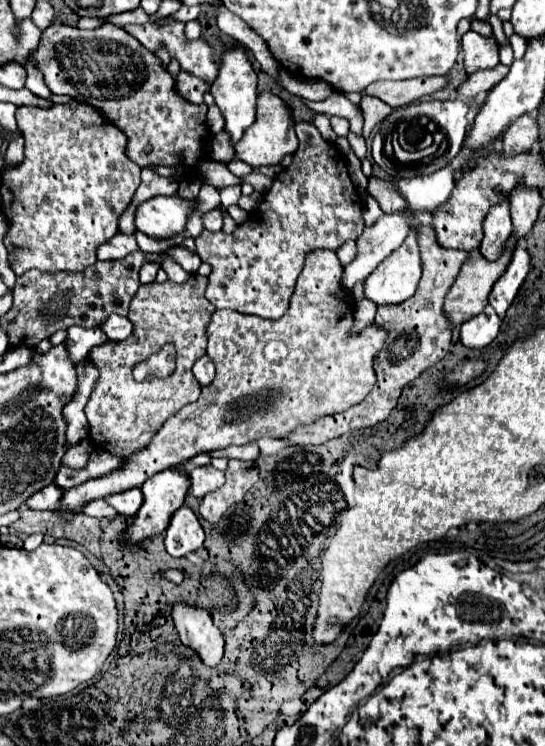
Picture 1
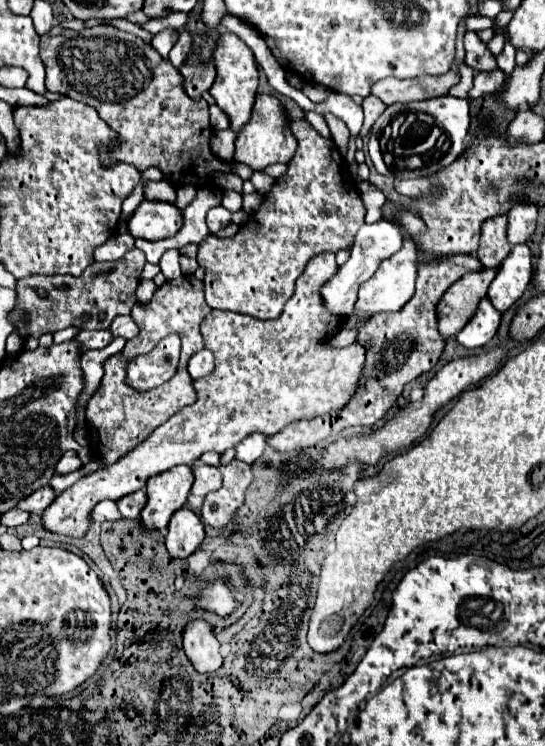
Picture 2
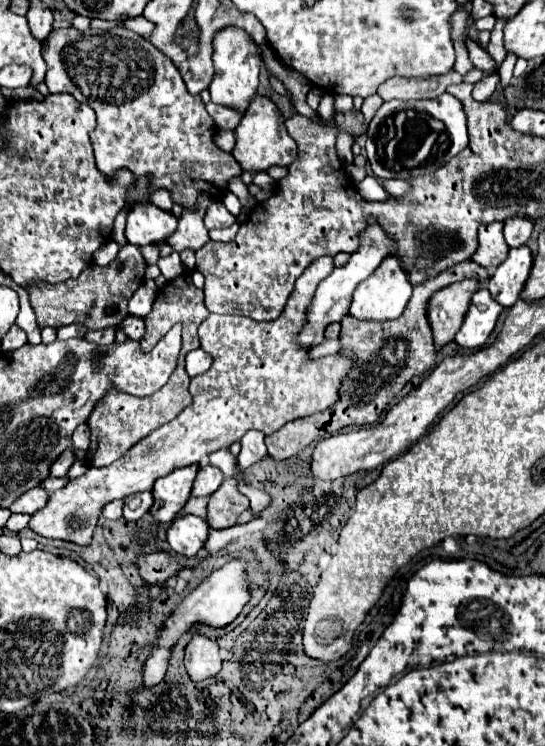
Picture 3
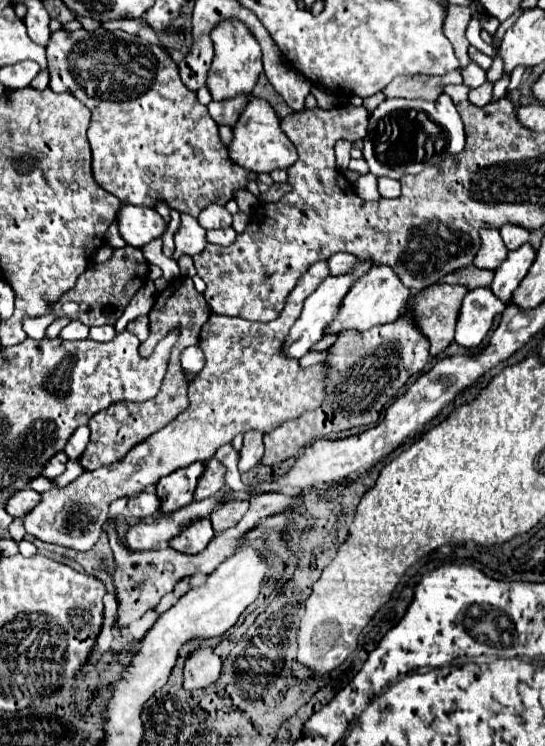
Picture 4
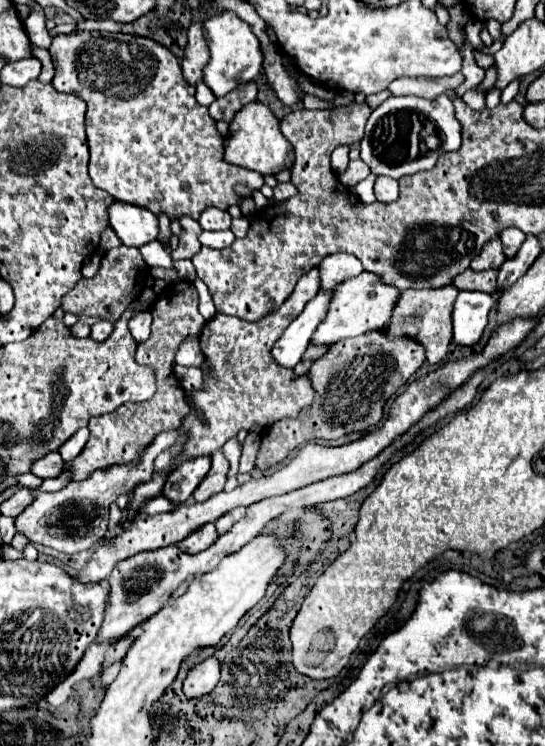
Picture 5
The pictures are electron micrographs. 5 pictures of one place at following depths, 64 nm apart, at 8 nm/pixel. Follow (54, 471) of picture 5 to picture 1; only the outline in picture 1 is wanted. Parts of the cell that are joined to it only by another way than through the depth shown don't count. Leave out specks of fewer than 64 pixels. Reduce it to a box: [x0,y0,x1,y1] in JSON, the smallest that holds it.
[62,438,94,468]

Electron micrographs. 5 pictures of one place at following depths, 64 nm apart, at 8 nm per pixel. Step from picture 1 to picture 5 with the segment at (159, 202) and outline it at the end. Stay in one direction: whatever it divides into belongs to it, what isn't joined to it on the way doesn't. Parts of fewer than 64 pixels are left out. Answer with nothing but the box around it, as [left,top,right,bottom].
[108,200,158,248]

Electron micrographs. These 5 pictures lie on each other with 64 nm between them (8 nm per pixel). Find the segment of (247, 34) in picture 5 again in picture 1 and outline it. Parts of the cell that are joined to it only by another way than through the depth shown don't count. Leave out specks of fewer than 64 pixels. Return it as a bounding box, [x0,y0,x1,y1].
[210,46,256,144]

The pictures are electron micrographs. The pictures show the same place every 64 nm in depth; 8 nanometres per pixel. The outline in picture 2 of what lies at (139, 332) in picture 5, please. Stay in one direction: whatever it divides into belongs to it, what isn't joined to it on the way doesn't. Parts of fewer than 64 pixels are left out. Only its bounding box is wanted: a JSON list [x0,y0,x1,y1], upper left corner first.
[110,316,140,340]

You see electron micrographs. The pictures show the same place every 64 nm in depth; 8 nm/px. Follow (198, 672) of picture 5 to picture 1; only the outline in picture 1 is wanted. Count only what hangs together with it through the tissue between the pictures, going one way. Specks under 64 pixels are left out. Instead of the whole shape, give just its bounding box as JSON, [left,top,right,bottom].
[172,602,224,668]

